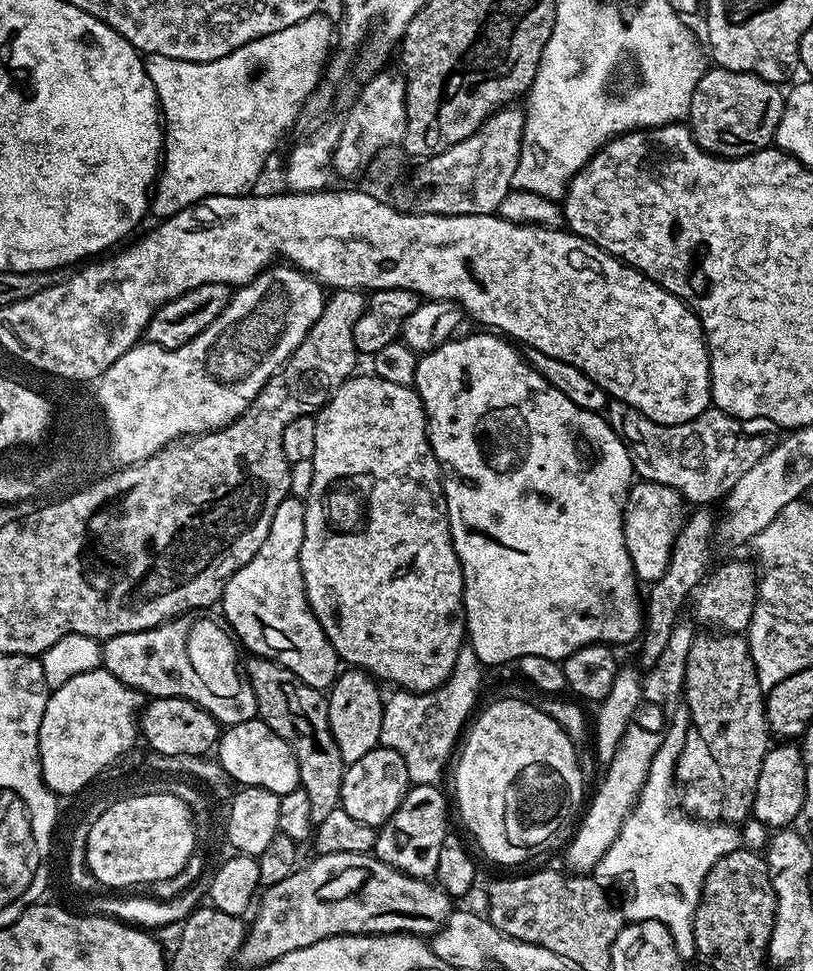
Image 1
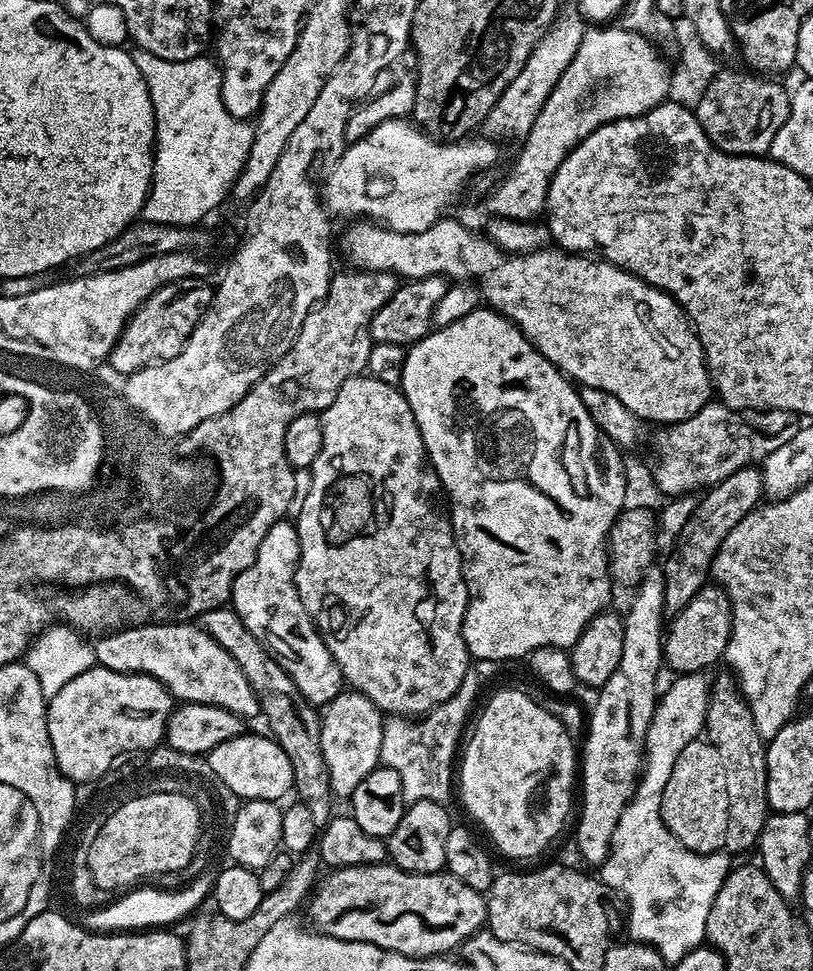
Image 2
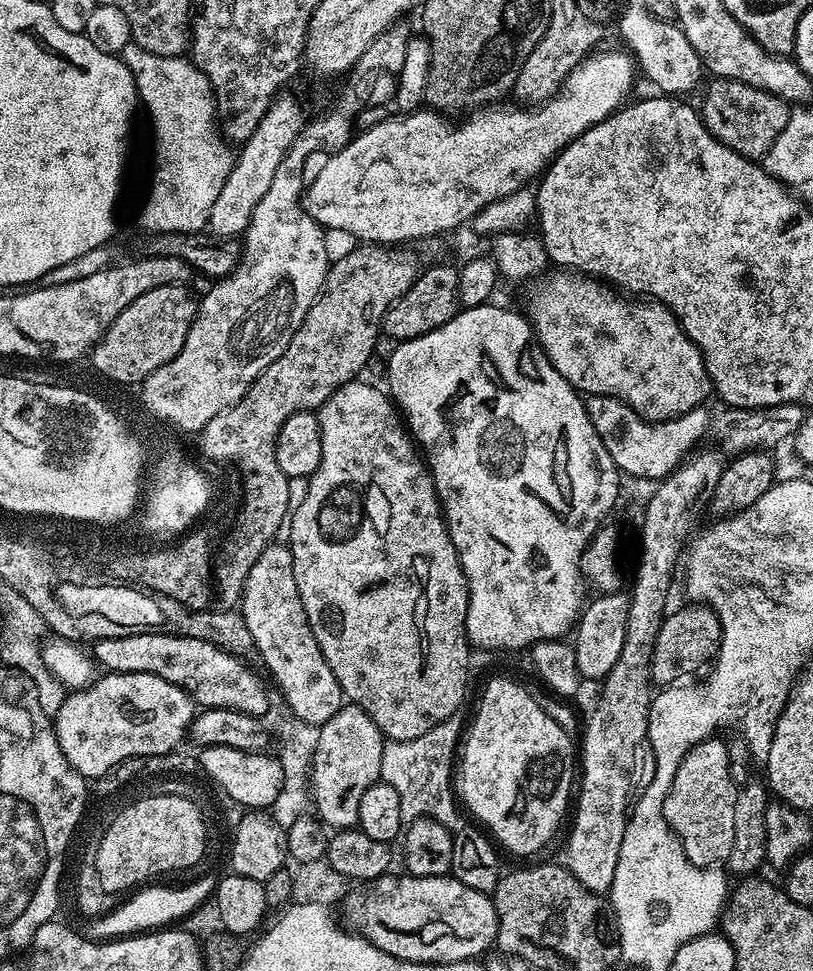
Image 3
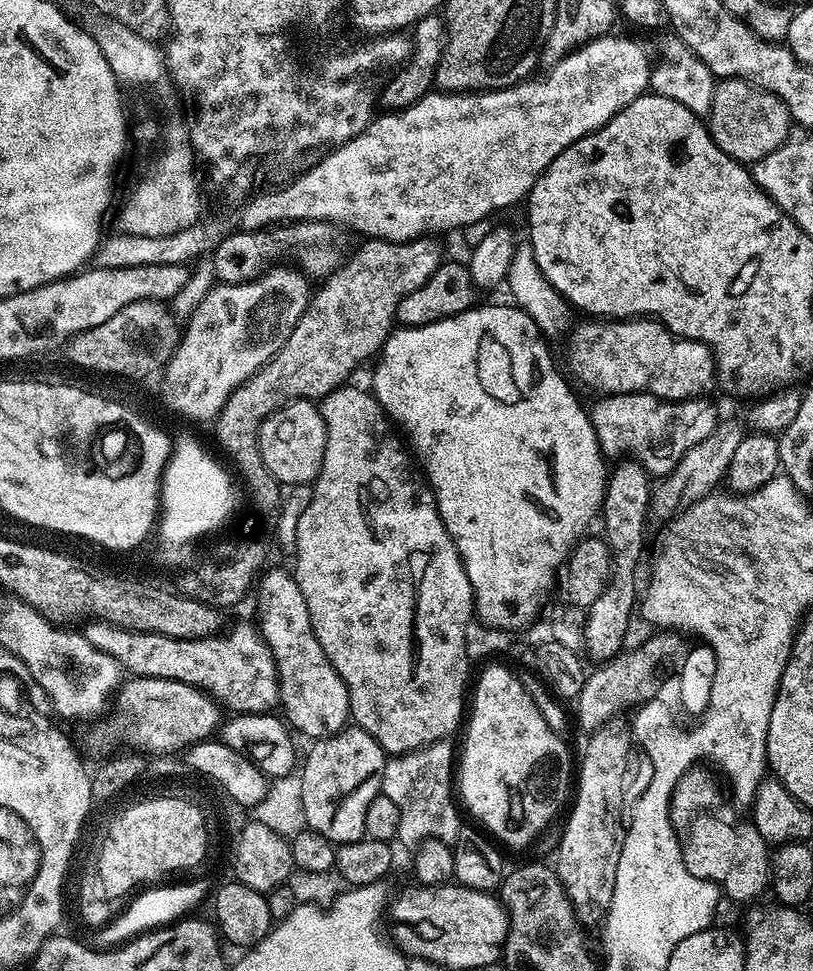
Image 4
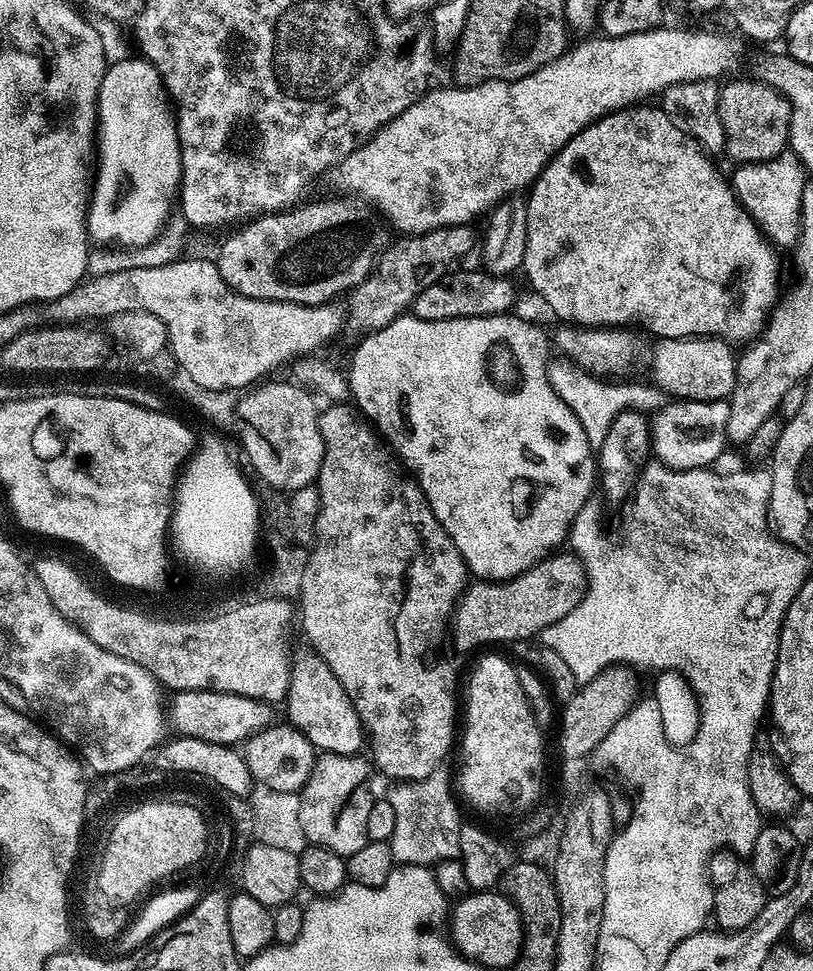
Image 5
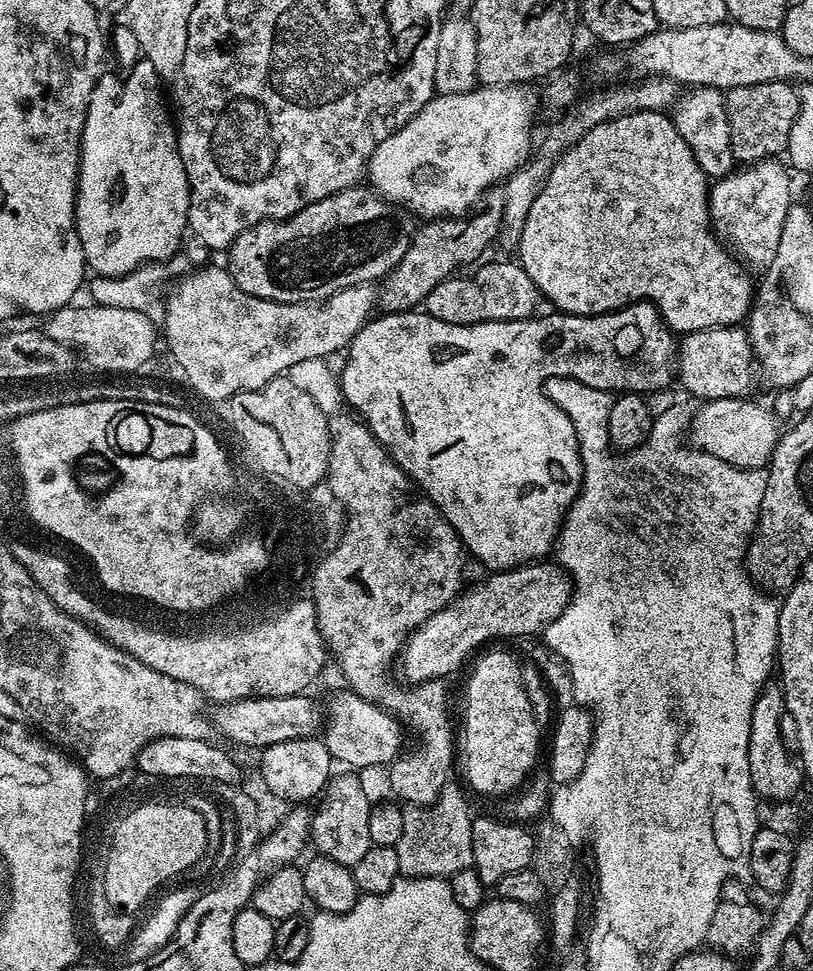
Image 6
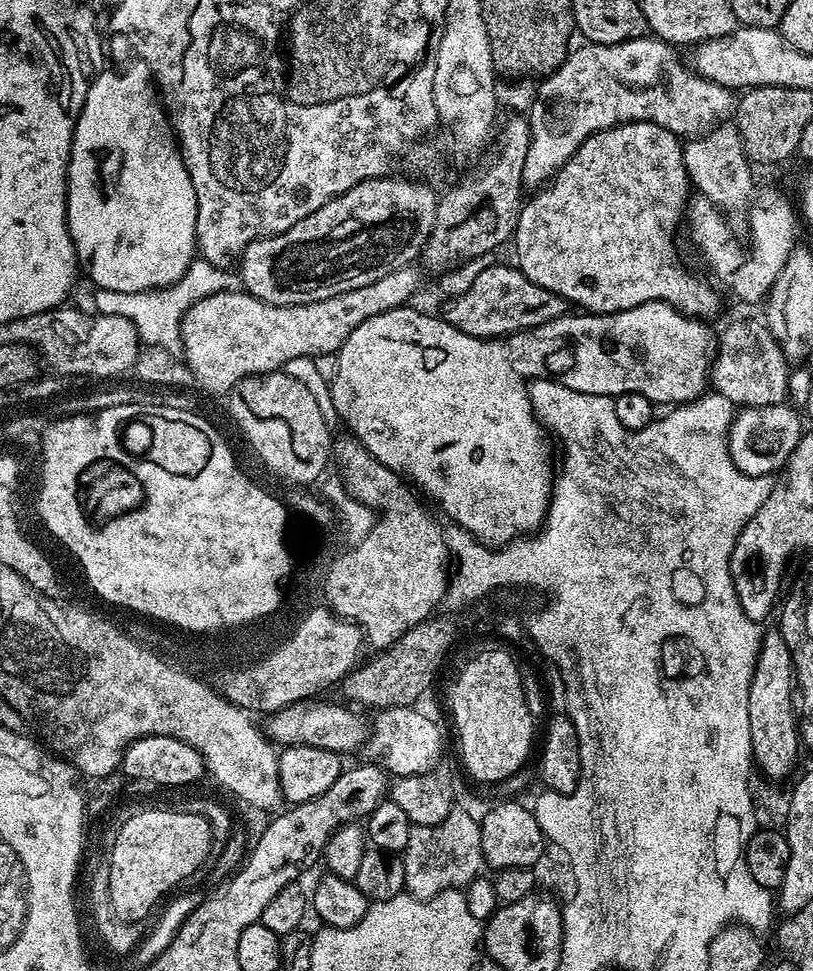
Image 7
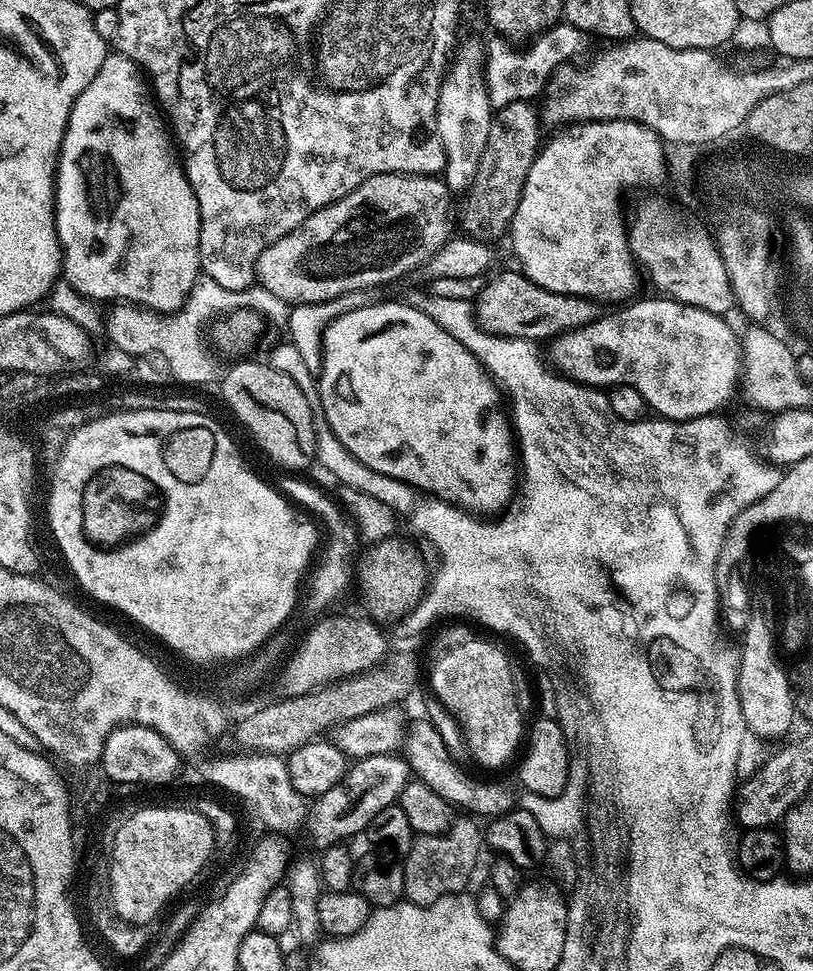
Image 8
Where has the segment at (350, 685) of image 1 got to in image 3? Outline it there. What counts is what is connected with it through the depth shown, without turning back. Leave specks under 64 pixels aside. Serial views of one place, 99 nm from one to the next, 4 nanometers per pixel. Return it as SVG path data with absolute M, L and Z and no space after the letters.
M345 703L325 724L319 725L318 748L310 769L310 800L315 815L329 829L355 828L358 802L370 786L380 780L386 737L358 705Z

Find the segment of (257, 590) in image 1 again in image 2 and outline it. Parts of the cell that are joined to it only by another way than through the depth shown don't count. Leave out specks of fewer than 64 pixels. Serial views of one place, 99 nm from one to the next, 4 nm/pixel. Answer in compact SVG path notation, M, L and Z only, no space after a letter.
M277 520L270 526L258 554L232 587L230 607L242 618L246 630L262 642L262 646L294 678L301 694L313 706L327 706L342 690L340 668L332 660L326 642L320 637L316 623L306 614L302 598L298 598L296 564L300 560L300 543L295 523Z

